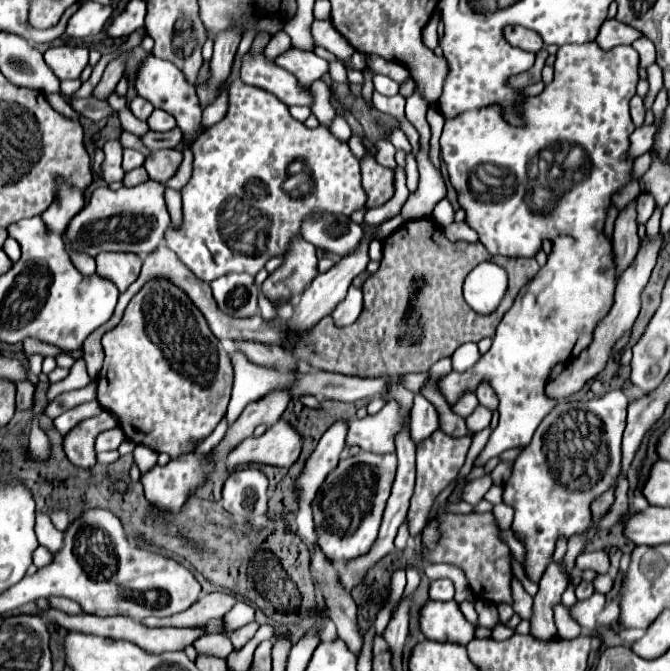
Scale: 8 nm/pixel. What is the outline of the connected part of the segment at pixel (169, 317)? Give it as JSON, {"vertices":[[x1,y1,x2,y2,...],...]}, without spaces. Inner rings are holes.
{"vertices":[[147,281,129,301,121,323,103,335,103,347,105,361,97,375,97,401,105,411,117,417,127,441,145,445,155,453,169,453,169,457,175,459,183,453,195,451,225,415,233,387,229,355,211,333,203,313,171,281]]}

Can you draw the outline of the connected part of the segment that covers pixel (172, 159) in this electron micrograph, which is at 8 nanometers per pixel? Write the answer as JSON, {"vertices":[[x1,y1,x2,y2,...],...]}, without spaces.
{"vertices":[[161,149,161,151,153,151,145,159,145,169,151,179,155,179,159,183,167,183,179,169,181,161,183,161,183,155,179,151]]}

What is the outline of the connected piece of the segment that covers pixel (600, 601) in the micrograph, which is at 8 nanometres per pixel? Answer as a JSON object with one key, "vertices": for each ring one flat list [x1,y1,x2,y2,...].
{"vertices":[[593,593,589,599,585,601,577,601,573,607,569,607,569,615,587,631,593,631,597,627,595,617,599,615,599,611,605,605,605,595,601,593]]}

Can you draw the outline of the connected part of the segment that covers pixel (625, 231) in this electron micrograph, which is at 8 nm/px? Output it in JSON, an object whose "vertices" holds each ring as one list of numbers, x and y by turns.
{"vertices":[[637,199,629,201,625,205,625,209,619,211,619,217,615,221,615,229,613,229,613,255,615,255,615,263,617,263,617,275,621,275,629,263,633,261,633,257,637,255,639,249,639,235,637,235,637,211,635,211,635,203]]}

